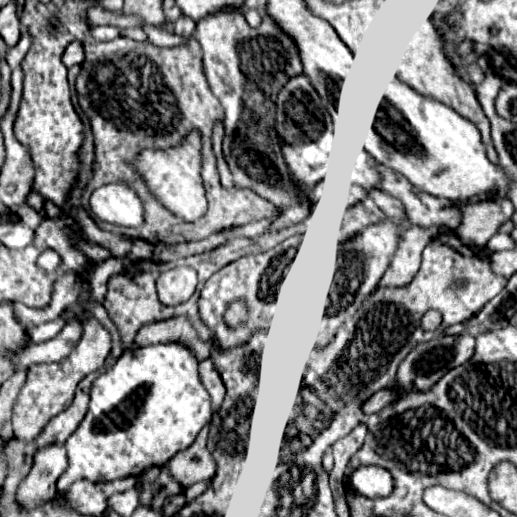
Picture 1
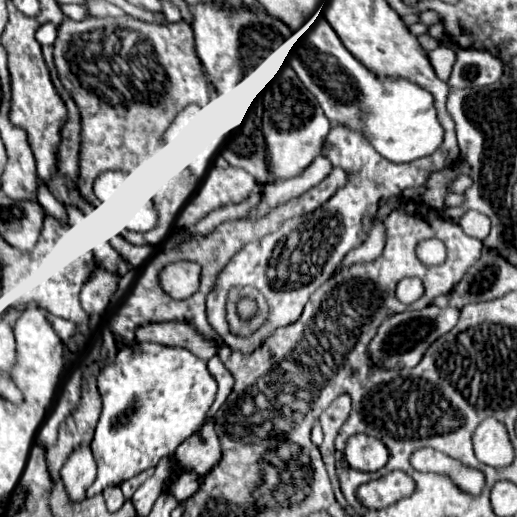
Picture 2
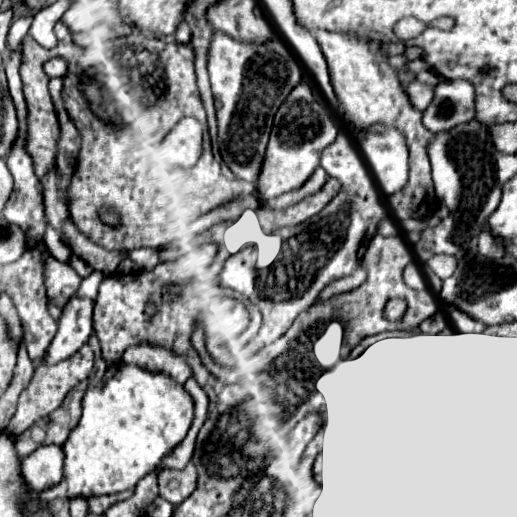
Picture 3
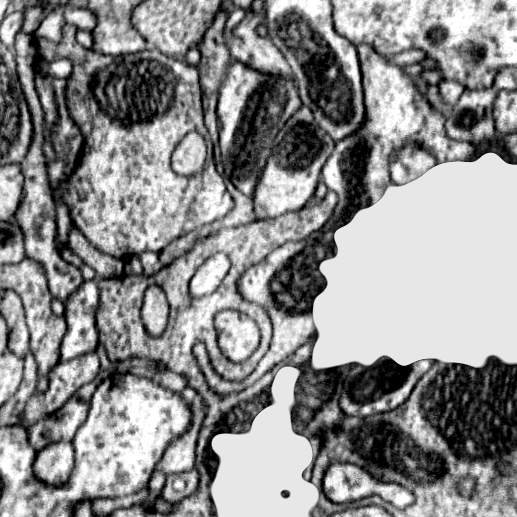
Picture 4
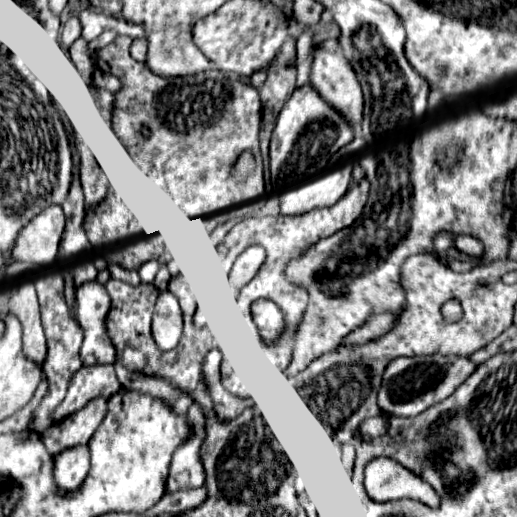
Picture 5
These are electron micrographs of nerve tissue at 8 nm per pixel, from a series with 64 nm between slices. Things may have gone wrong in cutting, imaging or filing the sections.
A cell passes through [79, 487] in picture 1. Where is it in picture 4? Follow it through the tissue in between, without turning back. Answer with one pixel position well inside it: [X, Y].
[82, 513]

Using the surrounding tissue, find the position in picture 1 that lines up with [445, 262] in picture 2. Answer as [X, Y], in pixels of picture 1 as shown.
[468, 295]

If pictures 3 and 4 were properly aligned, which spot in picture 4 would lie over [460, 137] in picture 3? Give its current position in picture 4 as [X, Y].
[488, 144]

